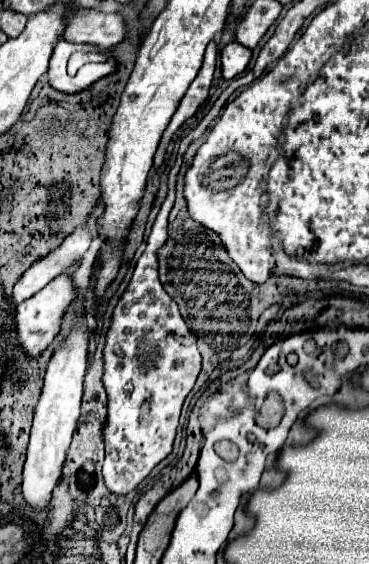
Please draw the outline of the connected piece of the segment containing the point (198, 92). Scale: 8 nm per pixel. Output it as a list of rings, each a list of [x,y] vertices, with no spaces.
[[[212,40],[212,42],[208,44],[208,48],[206,48],[204,64],[202,64],[198,76],[196,76],[194,82],[188,86],[188,90],[186,90],[186,94],[184,94],[184,98],[182,98],[176,114],[172,116],[172,120],[170,120],[170,124],[168,124],[162,140],[160,140],[160,146],[158,146],[158,152],[156,152],[154,160],[164,160],[166,148],[168,148],[172,136],[176,134],[176,130],[178,130],[188,118],[192,118],[192,116],[198,112],[198,108],[204,104],[204,100],[208,98],[208,90],[210,90],[212,76],[214,76],[214,66],[216,66],[216,54],[218,54],[218,42]]]

